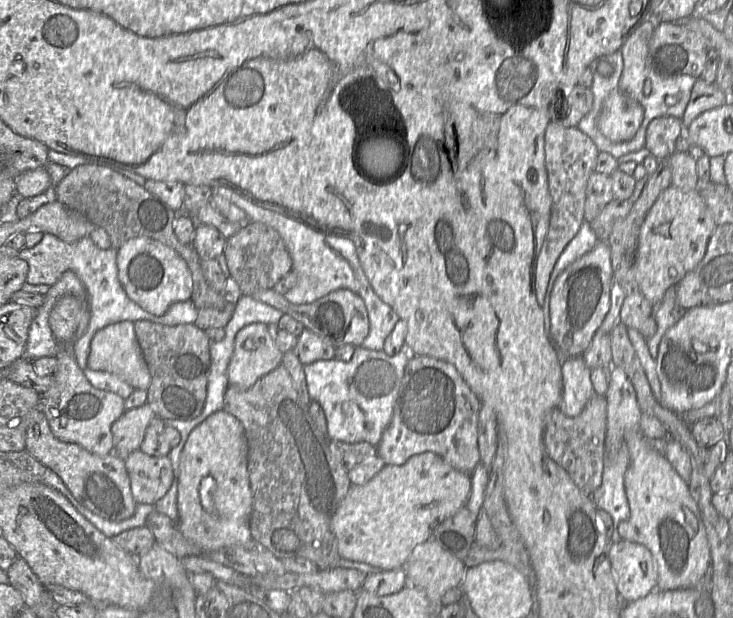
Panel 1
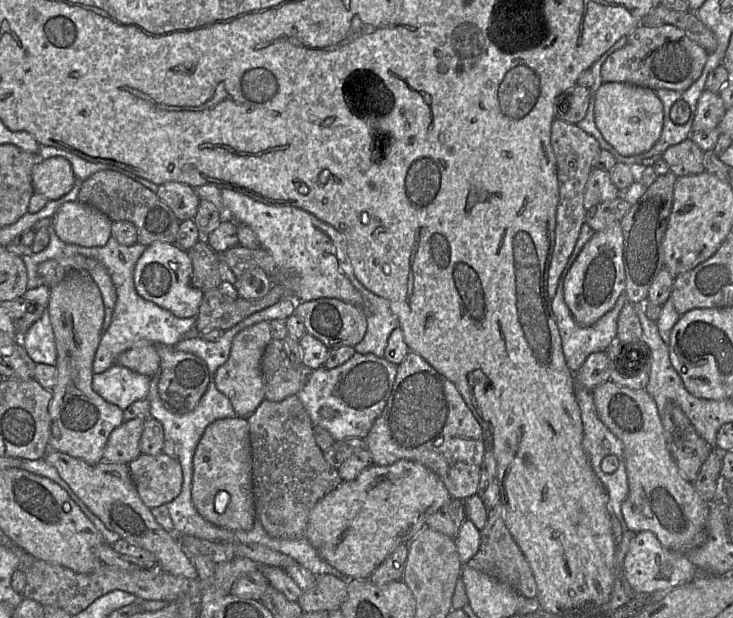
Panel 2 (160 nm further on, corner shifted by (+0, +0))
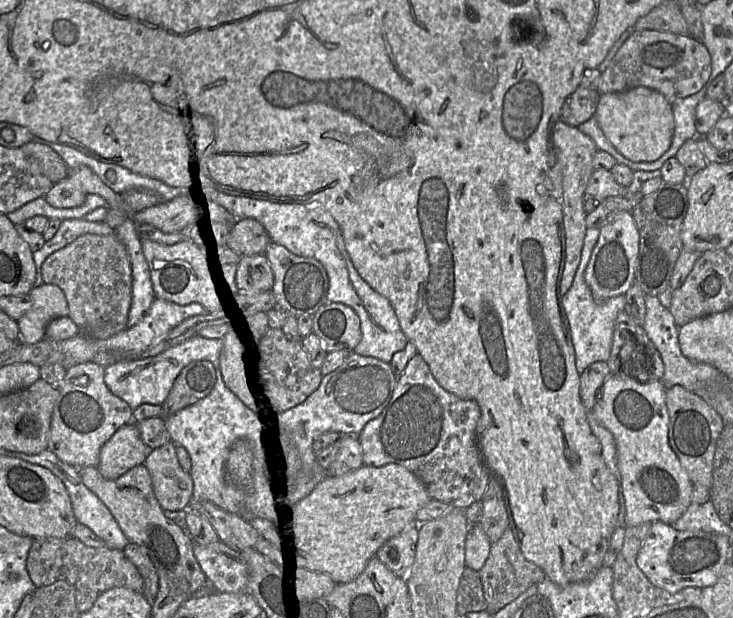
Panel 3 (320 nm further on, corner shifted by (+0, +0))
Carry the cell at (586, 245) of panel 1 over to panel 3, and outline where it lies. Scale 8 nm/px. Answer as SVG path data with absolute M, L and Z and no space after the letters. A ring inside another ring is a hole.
M598 228L586 229L580 263L572 285L569 290L560 297L560 304L568 322L570 336L575 351L576 370L579 374L594 362L607 362L610 356L615 322L619 313L624 311L625 307L624 295L617 295L605 301L598 302L594 299L591 290L585 283L584 272L590 260L593 248L598 241L599 234L600 230Z

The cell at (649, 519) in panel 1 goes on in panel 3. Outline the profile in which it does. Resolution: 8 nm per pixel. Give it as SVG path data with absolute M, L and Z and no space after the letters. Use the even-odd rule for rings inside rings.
M610 373L592 411L615 440L626 508L624 526L655 521L671 525L692 503L692 483L668 443L666 388L661 381L640 383L630 376Z

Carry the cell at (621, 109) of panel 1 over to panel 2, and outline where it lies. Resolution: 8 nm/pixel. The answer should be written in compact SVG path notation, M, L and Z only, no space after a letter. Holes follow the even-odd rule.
M603 82L595 94L594 120L605 141L622 156L650 150L659 140L664 109L655 90L629 83Z

